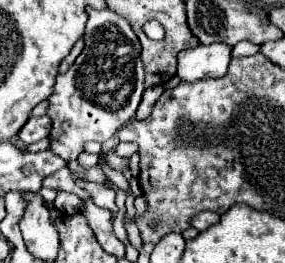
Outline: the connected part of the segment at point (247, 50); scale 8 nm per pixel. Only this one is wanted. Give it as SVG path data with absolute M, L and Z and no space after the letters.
M239 42L239 44L233 46L231 56L235 56L235 58L241 58L241 56L253 56L253 54L257 54L259 50L261 50L261 48L259 48L257 44L253 44L253 42Z

